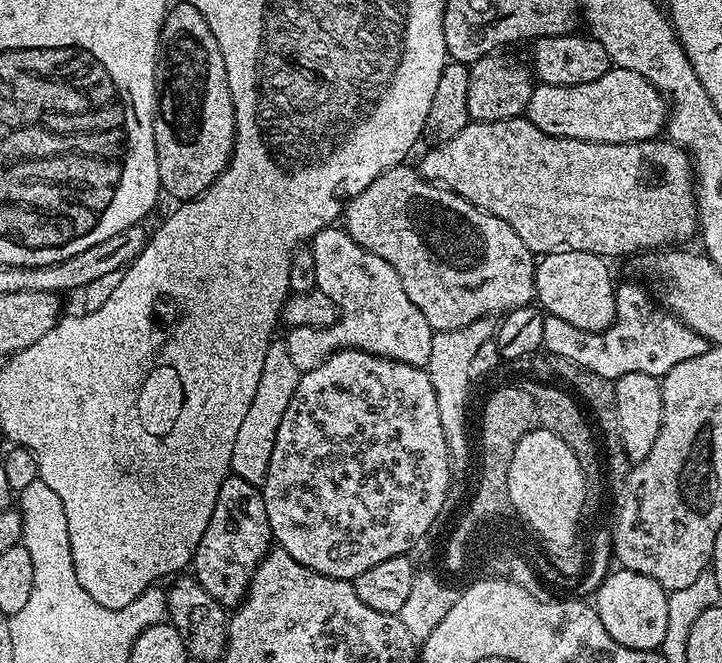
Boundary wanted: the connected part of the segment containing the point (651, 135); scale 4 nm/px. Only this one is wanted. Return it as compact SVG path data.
M608 69L598 82L554 86L537 83L530 94L526 118L547 136L565 136L599 144L655 140L666 128L666 97L634 70Z

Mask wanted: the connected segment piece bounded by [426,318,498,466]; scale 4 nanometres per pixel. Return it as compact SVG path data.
M492 318L475 320L470 326L458 330L446 330L435 333L430 346L430 358L426 365L430 382L434 382L434 398L438 398L438 415L442 418L442 434L446 434L448 453L452 455L453 465L460 463L468 456L468 387L474 384L470 374L470 362L482 342L493 339L498 327Z

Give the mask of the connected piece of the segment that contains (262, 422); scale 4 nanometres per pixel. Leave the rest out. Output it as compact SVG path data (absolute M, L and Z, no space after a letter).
M273 339L266 350L266 358L262 361L258 391L250 402L250 410L246 410L246 418L238 429L238 438L234 438L234 454L230 454L231 475L246 478L246 482L257 486L263 485L266 470L270 470L270 454L274 450L274 438L278 435L282 414L286 414L286 406L290 406L294 390L298 390L301 375L298 366L294 366L290 350L286 350L283 339Z

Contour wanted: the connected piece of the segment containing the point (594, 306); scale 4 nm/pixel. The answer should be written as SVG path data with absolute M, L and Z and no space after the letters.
M552 252L548 256L540 256L536 265L535 295L539 307L549 316L562 318L562 322L570 322L570 326L578 326L578 330L606 330L616 317L616 284L614 279L612 280L608 264L609 261L605 257L595 256L589 252Z

